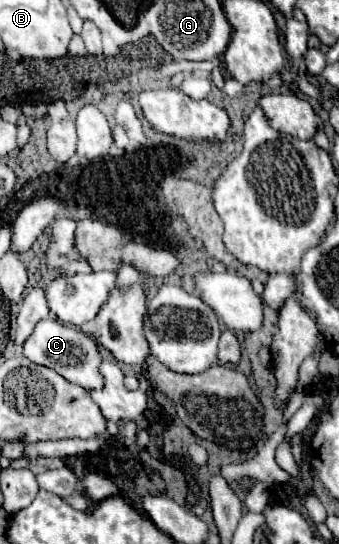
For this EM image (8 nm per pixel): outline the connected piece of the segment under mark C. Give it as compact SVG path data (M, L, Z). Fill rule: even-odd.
M45 319L39 321L29 339L23 343L23 355L31 359L33 363L45 365L59 375L63 375L67 381L83 387L83 389L101 389L103 387L103 377L99 373L99 363L101 355L97 351L97 345L91 337L85 333L73 329L71 325L57 323L55 319Z

